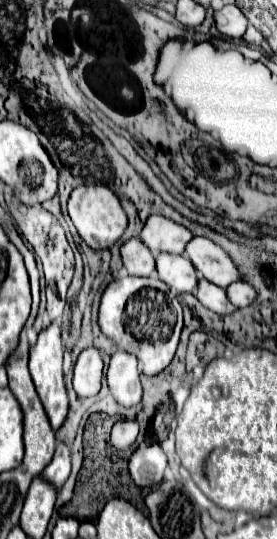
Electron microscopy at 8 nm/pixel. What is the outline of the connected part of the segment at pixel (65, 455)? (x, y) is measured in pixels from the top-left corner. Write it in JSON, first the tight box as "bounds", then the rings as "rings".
{"bounds":[42,442,70,488],"rings":[[[58,442],[52,462],[42,470],[42,476],[50,480],[54,486],[62,488],[66,478],[70,476],[70,446],[64,442]]]}

